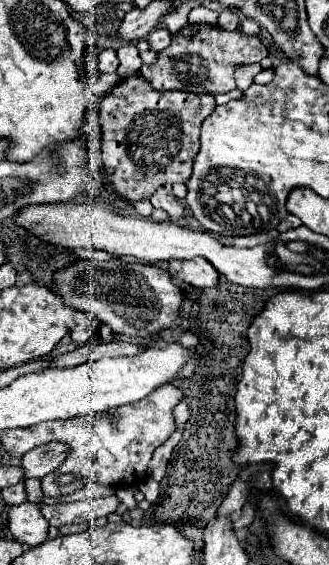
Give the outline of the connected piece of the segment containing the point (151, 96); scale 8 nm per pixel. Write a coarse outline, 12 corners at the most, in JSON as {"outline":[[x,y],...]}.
{"outline":[[142,75],[100,101],[106,179],[128,201],[186,183],[212,95]]}

